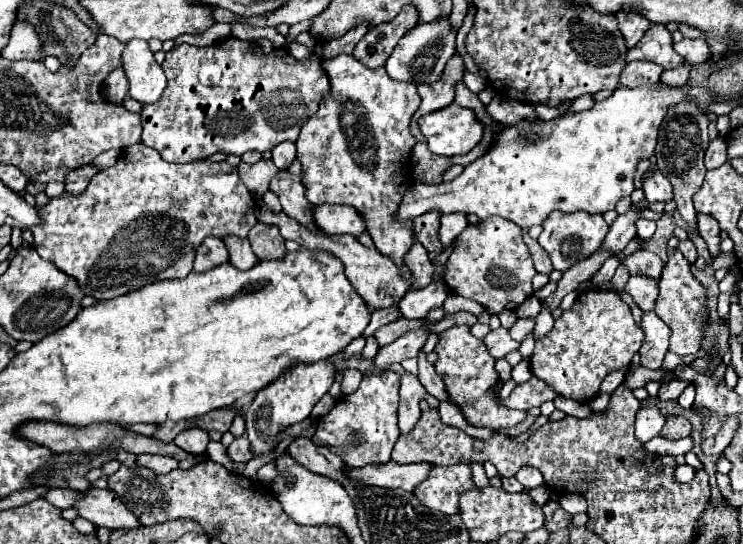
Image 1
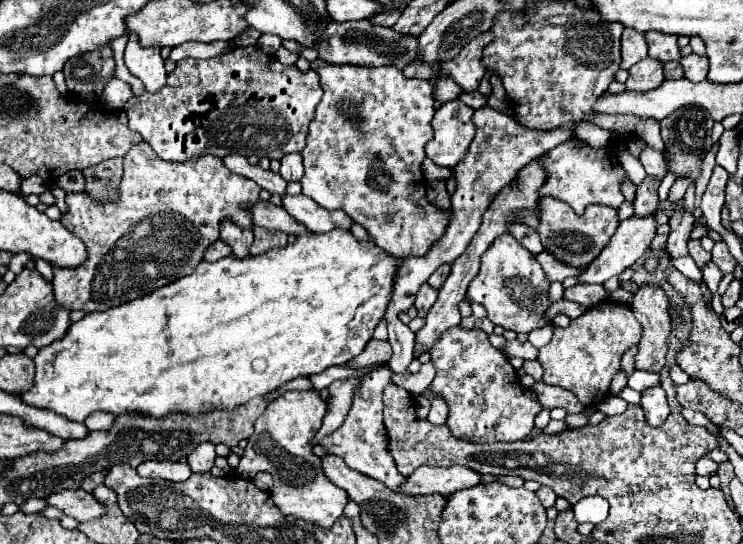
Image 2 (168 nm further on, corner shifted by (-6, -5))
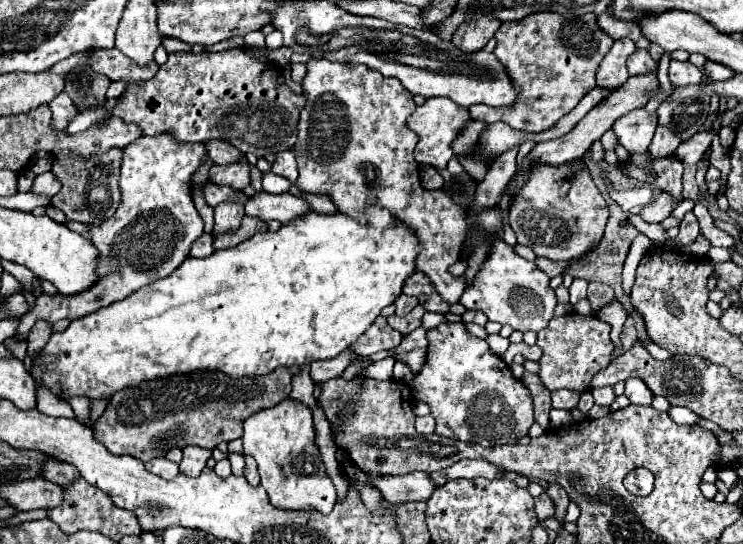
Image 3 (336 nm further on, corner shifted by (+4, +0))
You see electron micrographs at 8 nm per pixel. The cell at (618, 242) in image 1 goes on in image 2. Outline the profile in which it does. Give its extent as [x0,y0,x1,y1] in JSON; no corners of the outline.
[633,177,659,217]

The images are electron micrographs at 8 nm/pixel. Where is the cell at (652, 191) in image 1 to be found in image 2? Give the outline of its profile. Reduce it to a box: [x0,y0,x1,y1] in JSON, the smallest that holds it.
[639,147,667,183]

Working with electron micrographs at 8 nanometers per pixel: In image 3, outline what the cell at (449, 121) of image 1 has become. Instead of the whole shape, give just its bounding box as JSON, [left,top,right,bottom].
[407,98,469,168]

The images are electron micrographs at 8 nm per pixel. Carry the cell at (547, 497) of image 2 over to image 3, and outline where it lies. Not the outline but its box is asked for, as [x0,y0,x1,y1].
[535,492,555,522]

